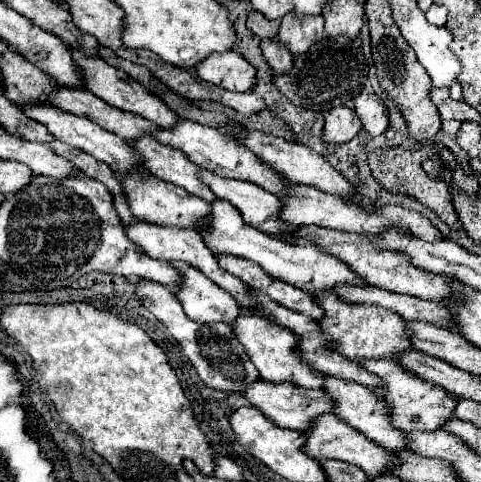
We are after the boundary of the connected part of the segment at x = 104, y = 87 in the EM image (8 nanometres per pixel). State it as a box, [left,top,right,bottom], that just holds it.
[71,49,179,129]

